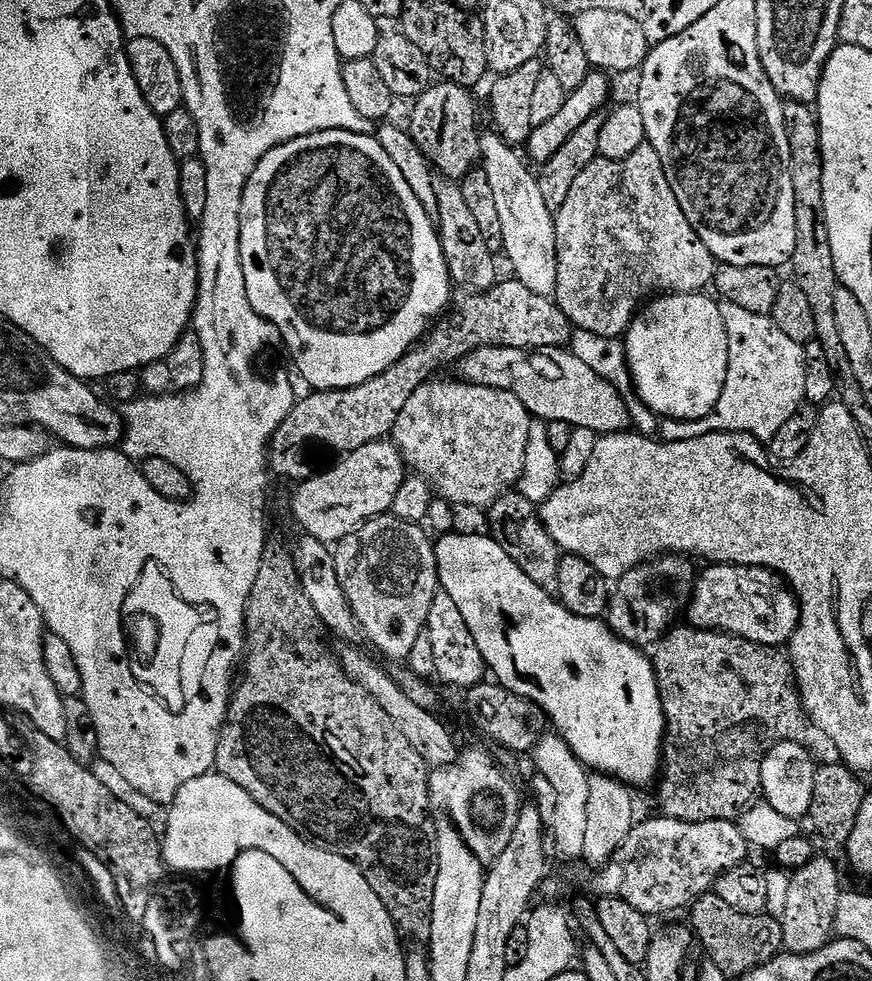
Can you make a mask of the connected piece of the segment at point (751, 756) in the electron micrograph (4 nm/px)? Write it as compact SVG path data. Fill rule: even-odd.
M691 626L673 627L672 631L655 645L652 664L656 668L656 681L660 687L660 697L664 706L664 717L668 723L664 742L665 762L662 766L660 784L660 809L665 816L682 822L710 822L711 820L739 821L749 808L758 800L758 790L762 786L762 764L766 754L774 746L786 743L787 740L799 741L806 725L804 699L800 696L800 687L796 684L796 669L792 667L791 659L784 656L779 647L770 644L755 644L746 638L731 636L725 632L709 632L707 628Z

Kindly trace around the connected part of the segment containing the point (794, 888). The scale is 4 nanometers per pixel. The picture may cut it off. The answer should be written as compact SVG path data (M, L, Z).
M822 854L817 855L805 868L791 873L790 898L782 921L784 948L789 953L805 956L832 943L841 891L840 872L836 869L835 862L827 860Z

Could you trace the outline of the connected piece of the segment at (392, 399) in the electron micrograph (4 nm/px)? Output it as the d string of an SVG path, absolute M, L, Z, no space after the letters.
M501 279L489 292L464 294L464 297L460 301L458 300L451 305L447 315L435 325L431 335L415 345L412 351L408 352L390 370L370 378L370 382L359 384L353 388L343 388L337 392L313 391L308 394L312 396L306 397L305 400L304 397L297 399L286 422L282 422L282 426L278 426L278 430L272 435L271 471L275 475L277 472L278 475L285 476L288 480L303 482L310 475L307 452L311 444L321 444L322 447L329 448L332 452L347 454L375 440L385 439L398 422L398 414L402 414L406 402L410 402L410 394L414 394L414 390L418 390L423 384L429 383L437 374L443 373L440 372L443 368L448 368L451 364L452 367L459 365L460 361L474 350L479 348L527 348L529 350L562 348L571 341L574 326L566 318L566 314L560 309L560 305L556 303L555 299L542 294L534 294L534 290L522 286L522 282L518 279Z

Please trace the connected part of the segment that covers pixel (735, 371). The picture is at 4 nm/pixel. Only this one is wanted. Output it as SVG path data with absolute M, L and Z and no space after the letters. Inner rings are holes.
M729 300L720 304L722 322L726 322L728 345L730 346L730 362L728 363L728 381L724 384L722 398L716 411L704 420L660 420L659 439L670 444L680 444L684 440L697 440L706 434L715 432L745 432L761 442L770 442L794 418L794 414L805 403L807 358L805 345L794 342L794 338L782 334L771 316L750 314L750 310L742 310L742 306L734 306Z

